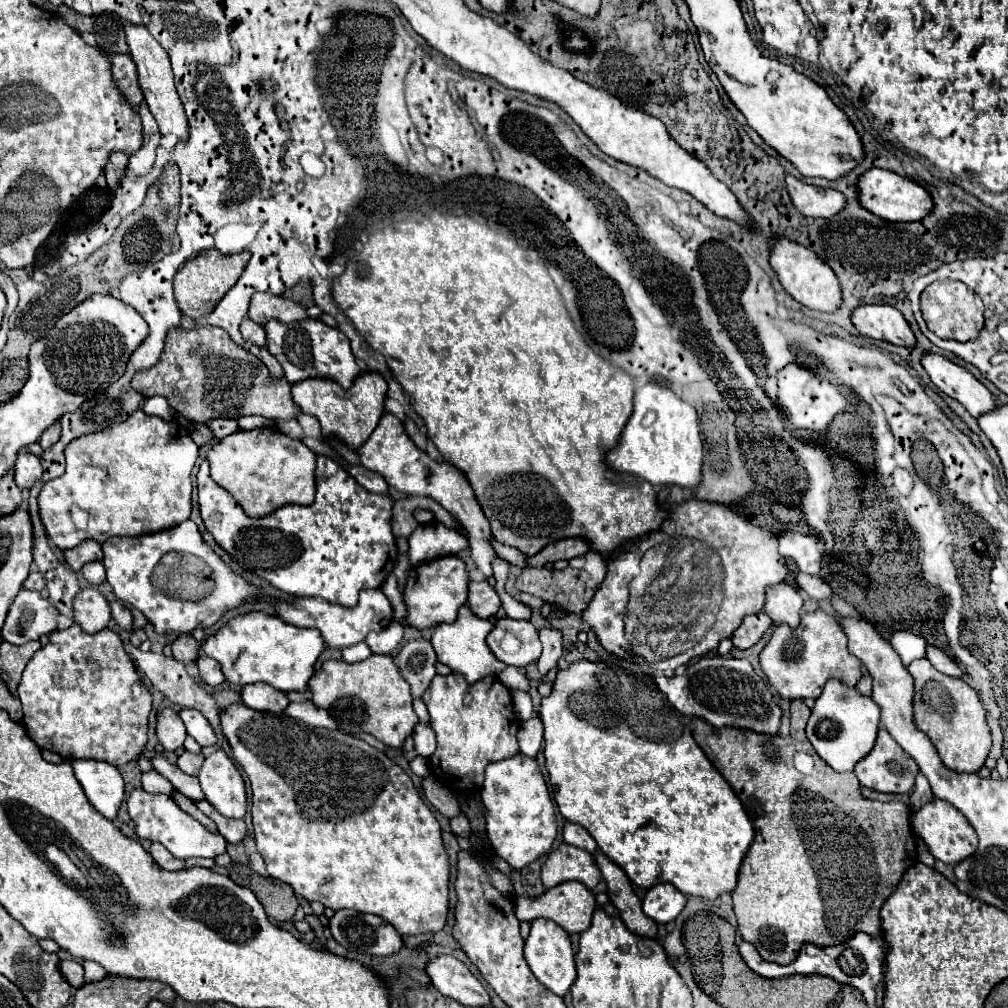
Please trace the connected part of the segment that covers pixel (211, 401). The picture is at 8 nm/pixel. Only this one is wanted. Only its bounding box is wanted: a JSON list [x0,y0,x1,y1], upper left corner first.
[131,326,301,424]

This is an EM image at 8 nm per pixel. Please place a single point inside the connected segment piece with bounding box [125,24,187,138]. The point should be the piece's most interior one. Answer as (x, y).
(154, 70)

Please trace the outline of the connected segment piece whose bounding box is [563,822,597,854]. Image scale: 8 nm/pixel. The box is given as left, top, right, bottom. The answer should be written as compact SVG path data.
M567 822L565 828L563 828L563 838L565 838L567 844L579 846L579 848L591 852L591 854L597 850L597 842L595 842L595 840L589 836L589 832L587 832L583 826L579 826L579 824Z

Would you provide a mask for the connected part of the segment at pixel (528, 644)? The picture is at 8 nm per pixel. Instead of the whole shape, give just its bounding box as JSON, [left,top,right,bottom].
[487,620,541,668]

